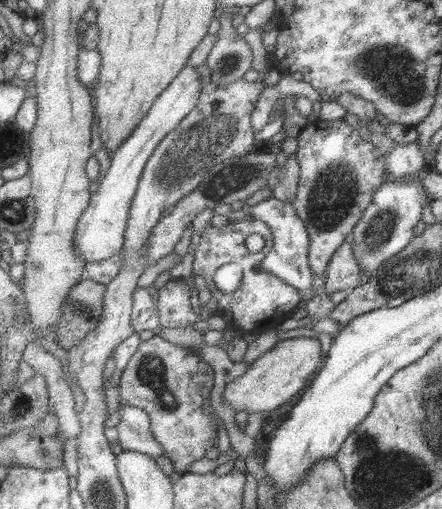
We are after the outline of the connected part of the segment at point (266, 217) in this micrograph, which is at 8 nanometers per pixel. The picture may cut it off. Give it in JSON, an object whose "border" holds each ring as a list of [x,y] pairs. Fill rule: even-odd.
{"border":[[[273,196],[250,207],[249,216],[268,223],[274,233],[274,247],[262,262],[261,269],[274,273],[284,279],[288,285],[300,289],[304,299],[312,298],[314,293],[312,292],[312,272],[309,261],[310,234],[294,204]]]}

